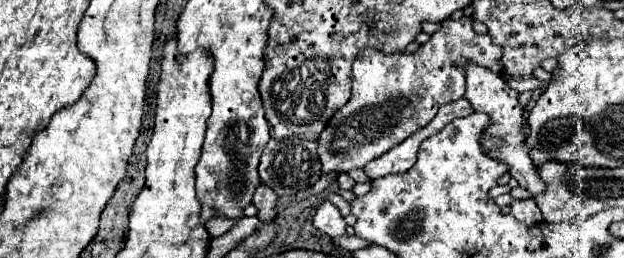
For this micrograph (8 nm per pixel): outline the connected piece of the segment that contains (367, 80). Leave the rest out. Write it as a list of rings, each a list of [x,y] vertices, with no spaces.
[[[462,17],[458,21],[446,19],[440,23],[440,29],[430,37],[428,43],[420,45],[416,53],[384,53],[374,47],[362,49],[358,59],[352,63],[352,97],[338,109],[328,121],[326,129],[318,139],[318,157],[322,161],[322,173],[346,173],[350,169],[362,169],[372,159],[390,151],[394,145],[408,139],[412,133],[428,125],[438,109],[450,101],[458,101],[464,95],[464,65],[476,63],[492,73],[502,73],[500,65],[502,49],[492,43],[488,35],[480,35],[472,29],[472,19]]]

